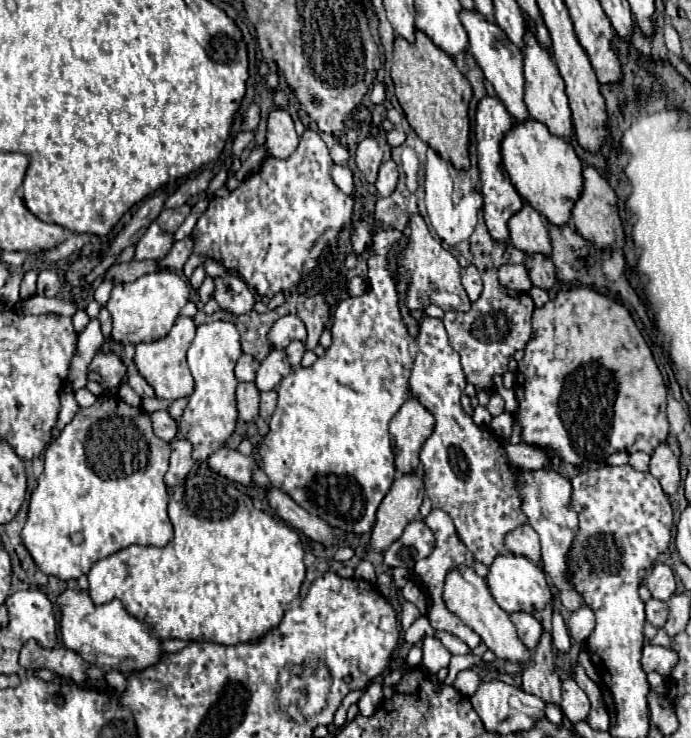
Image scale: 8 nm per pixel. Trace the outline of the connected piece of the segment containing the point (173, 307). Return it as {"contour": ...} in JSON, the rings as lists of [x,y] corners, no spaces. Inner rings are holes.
{"contour":[[[173,270],[145,274],[135,282],[123,282],[119,286],[113,286],[111,298],[107,302],[107,308],[113,318],[111,330],[113,340],[135,346],[141,342],[153,342],[155,338],[163,338],[163,334],[167,334],[167,330],[173,326],[187,298],[189,298],[187,282]]]}

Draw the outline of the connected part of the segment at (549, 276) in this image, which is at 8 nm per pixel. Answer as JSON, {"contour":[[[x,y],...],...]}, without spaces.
{"contour":[[[545,254],[527,256],[527,276],[533,286],[549,290],[555,284],[555,266],[553,260]]]}

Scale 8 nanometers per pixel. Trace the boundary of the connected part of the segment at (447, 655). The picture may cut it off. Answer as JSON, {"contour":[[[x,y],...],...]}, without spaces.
{"contour":[[[425,636],[423,638],[423,666],[435,674],[439,668],[447,668],[451,660],[451,652],[435,638],[435,636]]]}

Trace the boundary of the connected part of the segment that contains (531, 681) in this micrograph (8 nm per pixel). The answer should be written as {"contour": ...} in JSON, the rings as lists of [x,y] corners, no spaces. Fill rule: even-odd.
{"contour":[[[545,630],[533,650],[531,666],[523,670],[523,690],[553,704],[557,704],[561,698],[561,680],[553,666],[551,634]]]}

